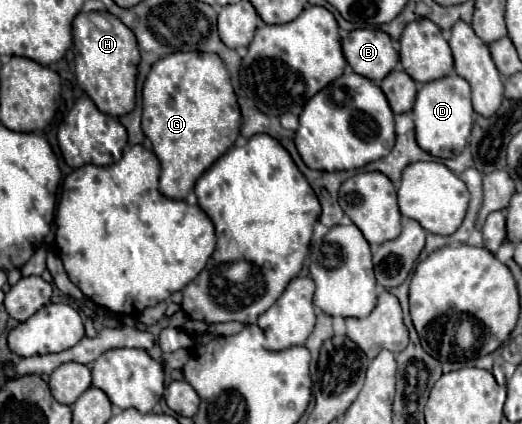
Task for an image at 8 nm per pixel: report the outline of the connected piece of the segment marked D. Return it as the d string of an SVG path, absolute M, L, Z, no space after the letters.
M451 73L443 79L421 85L417 91L417 97L415 97L413 117L415 117L417 143L419 143L419 147L423 147L423 151L431 153L433 157L441 157L441 159L459 155L463 151L463 147L467 145L467 137L469 137L471 125L473 125L469 83L463 77Z

